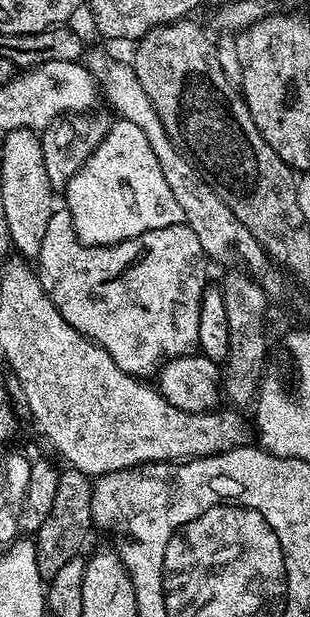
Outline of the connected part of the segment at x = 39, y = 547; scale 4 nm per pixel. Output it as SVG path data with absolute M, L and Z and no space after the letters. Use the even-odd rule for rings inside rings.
M67 466L59 473L57 482L57 498L53 498L53 507L45 522L41 522L39 531L34 533L33 543L35 546L35 557L37 558L37 570L49 581L57 570L69 562L69 558L80 555L87 544L87 535L93 529L91 518L91 489L93 487L92 477L84 474L81 470Z

